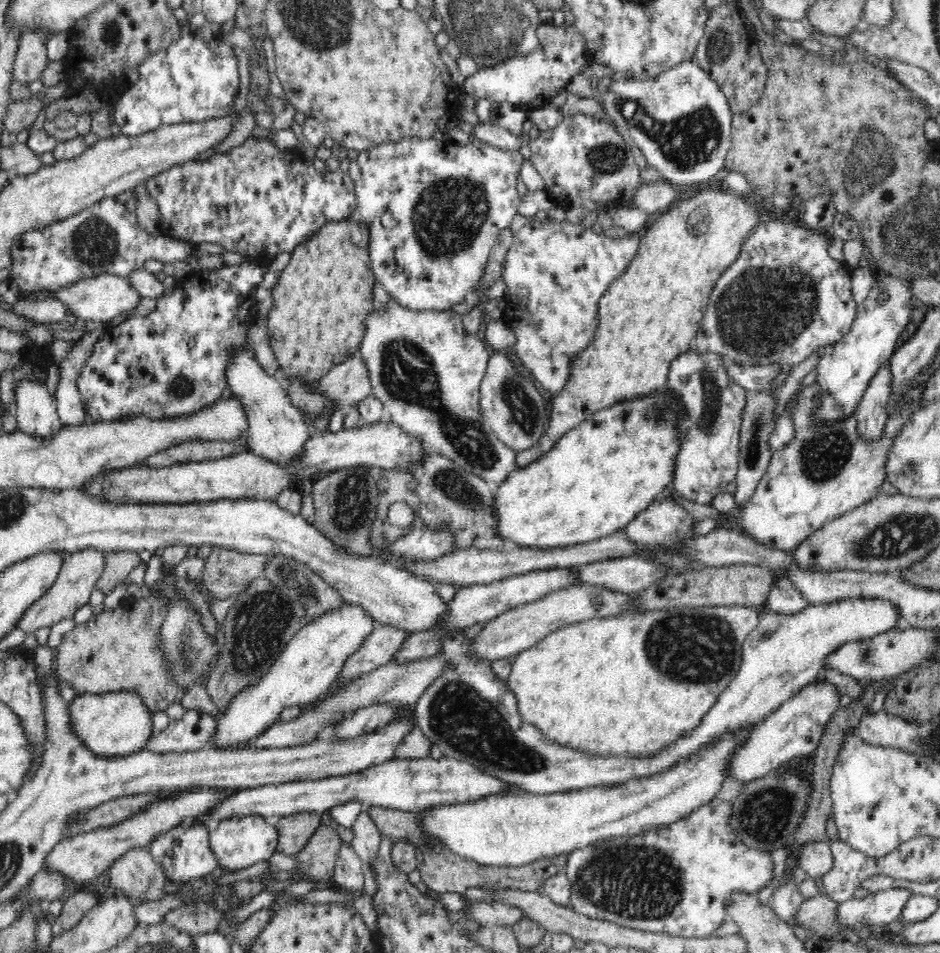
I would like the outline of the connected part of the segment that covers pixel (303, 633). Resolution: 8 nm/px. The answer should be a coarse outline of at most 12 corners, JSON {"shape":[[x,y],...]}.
{"shape":[[360,607],[308,621],[217,716],[208,748],[265,734],[329,694],[377,624]]}

